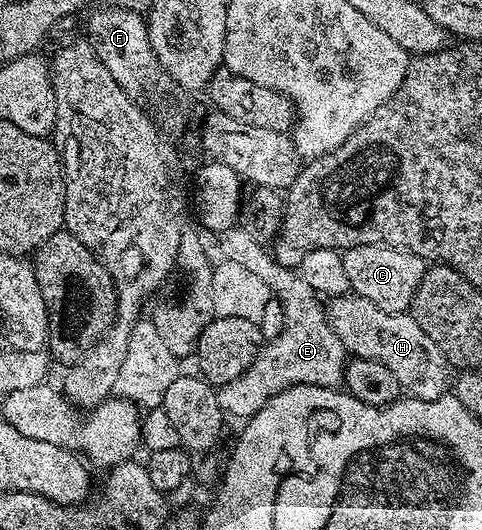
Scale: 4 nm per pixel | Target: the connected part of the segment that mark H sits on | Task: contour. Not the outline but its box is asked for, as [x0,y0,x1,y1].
[326,293,453,401]

